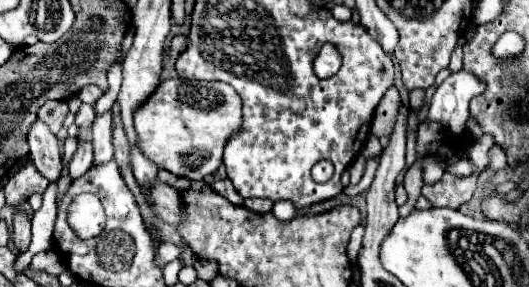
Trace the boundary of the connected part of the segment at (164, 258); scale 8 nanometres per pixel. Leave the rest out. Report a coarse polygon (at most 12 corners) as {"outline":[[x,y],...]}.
{"outline":[[167,243],[159,247],[155,263],[159,267],[175,261],[181,253],[181,245]]}

